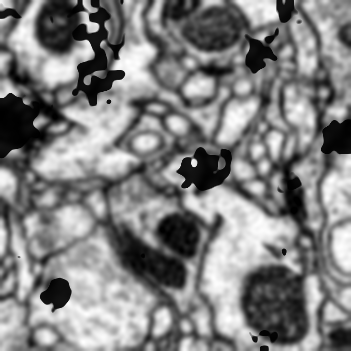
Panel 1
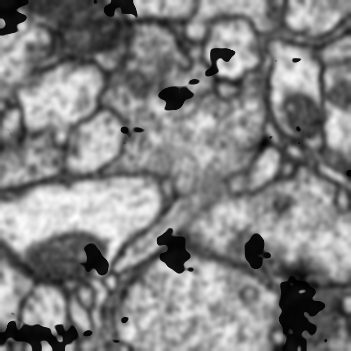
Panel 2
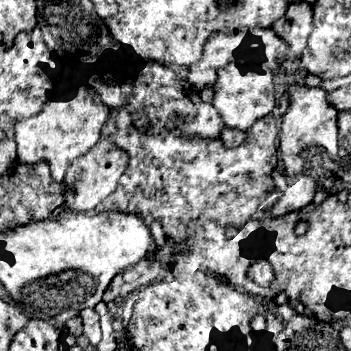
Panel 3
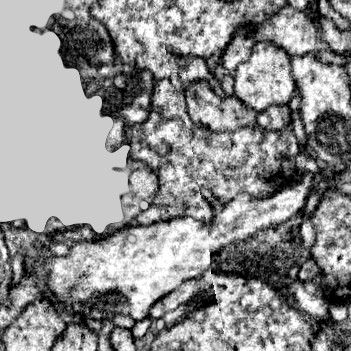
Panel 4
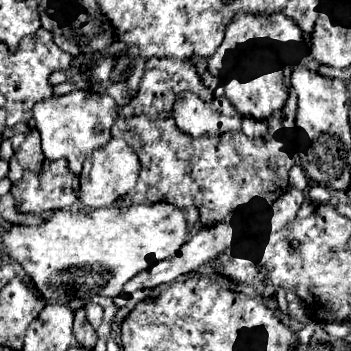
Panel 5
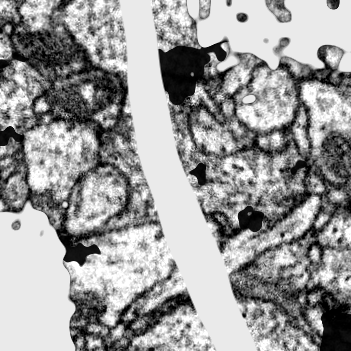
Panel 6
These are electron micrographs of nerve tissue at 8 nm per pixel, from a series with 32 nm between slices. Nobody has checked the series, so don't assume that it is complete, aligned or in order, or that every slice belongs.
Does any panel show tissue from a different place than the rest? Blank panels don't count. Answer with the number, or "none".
1

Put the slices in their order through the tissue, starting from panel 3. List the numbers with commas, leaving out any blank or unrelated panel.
3, 2, 5, 6, 4

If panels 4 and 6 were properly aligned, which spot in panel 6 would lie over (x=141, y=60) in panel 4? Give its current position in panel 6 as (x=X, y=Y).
(x=107, y=65)

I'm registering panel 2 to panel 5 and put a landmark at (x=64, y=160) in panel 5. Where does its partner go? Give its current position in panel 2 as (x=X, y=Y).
(x=47, y=134)

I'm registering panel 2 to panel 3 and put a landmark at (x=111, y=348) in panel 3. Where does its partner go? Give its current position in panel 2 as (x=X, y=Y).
(x=102, y=344)

